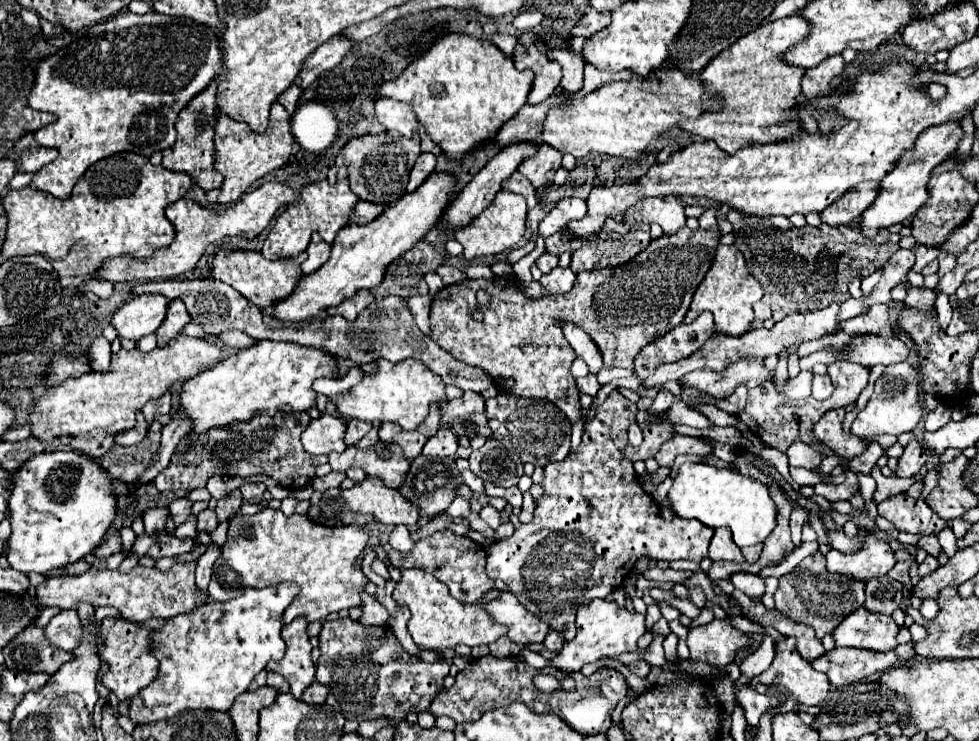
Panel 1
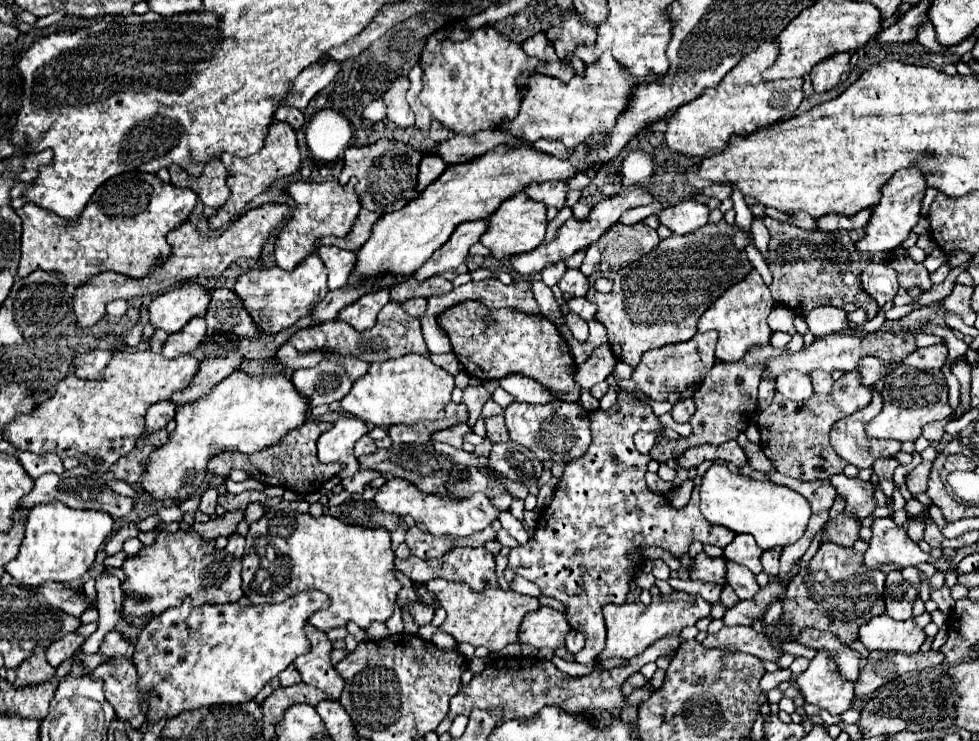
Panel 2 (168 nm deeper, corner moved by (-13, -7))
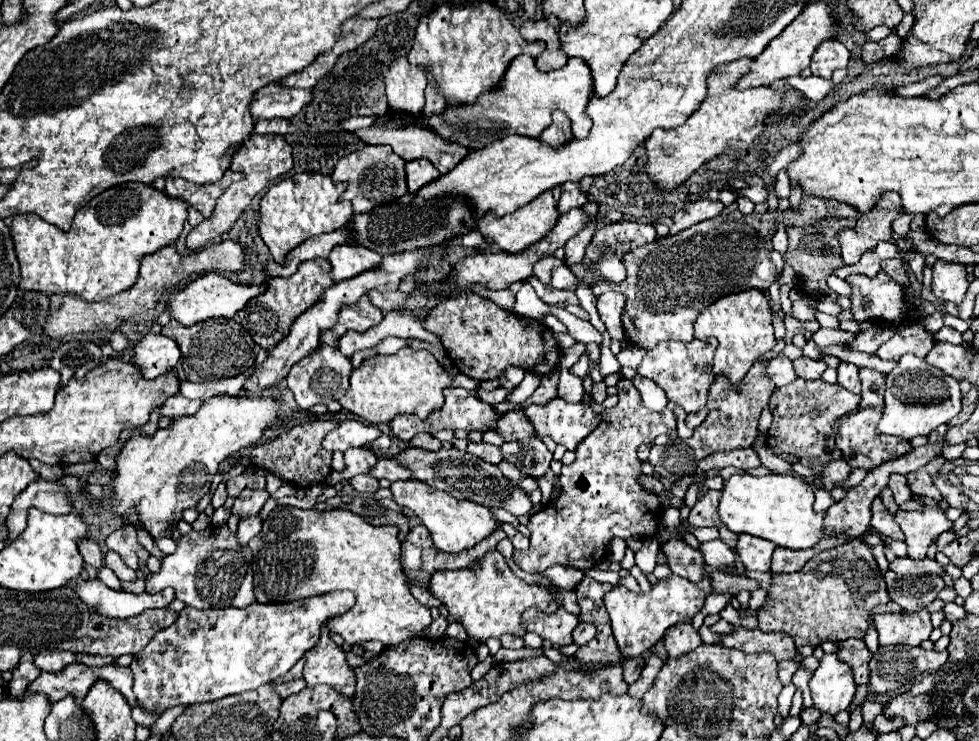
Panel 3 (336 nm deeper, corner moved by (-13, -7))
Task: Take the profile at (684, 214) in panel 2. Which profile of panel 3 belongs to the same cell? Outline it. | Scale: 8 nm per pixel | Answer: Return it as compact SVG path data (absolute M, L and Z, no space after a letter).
M697 200L693 204L689 204L685 210L679 210L677 214L673 214L673 224L671 224L671 234L677 234L693 224L699 224L703 220L709 220L713 216L717 216L725 206L721 202L713 202L713 200Z

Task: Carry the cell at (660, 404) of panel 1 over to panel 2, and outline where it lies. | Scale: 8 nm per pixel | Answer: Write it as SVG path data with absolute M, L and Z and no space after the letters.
M681 400L681 404L673 406L673 418L677 422L689 422L689 418L695 414L695 402L693 400Z

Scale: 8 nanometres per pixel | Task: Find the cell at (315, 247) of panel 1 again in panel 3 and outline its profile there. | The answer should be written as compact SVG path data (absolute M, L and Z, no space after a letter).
M341 244L335 246L329 254L329 264L331 264L331 280L339 282L345 278L353 278L369 268L375 268L381 262L381 254L357 246L357 244Z

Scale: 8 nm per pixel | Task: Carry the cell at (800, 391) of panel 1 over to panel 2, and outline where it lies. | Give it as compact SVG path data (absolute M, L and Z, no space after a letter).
M787 370L777 376L777 392L781 392L789 400L803 402L813 396L813 386L807 374L797 370Z

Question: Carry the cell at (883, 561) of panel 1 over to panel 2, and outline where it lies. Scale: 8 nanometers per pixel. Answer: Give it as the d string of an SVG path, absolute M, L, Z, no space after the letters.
M893 516L875 518L871 532L875 534L871 536L869 550L865 552L865 564L869 568L877 568L883 562L897 562L903 568L923 562L919 544L907 536L905 528L899 528L893 522Z

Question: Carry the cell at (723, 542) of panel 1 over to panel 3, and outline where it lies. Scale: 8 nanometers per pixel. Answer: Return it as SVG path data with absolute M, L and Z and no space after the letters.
M745 534L745 536L739 536L739 542L737 542L735 550L739 554L741 564L747 570L765 572L771 566L771 554L775 550L775 544L771 544L769 540L761 540L757 536Z

